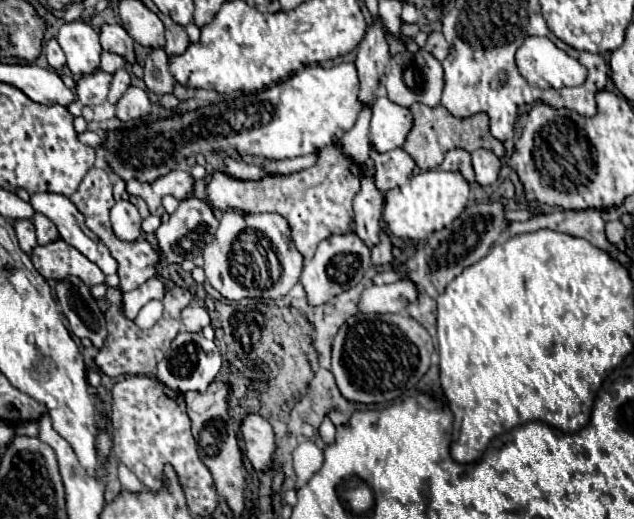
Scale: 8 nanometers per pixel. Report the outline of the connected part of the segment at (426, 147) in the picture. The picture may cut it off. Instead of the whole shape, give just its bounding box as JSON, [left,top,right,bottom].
[403,103,507,171]

